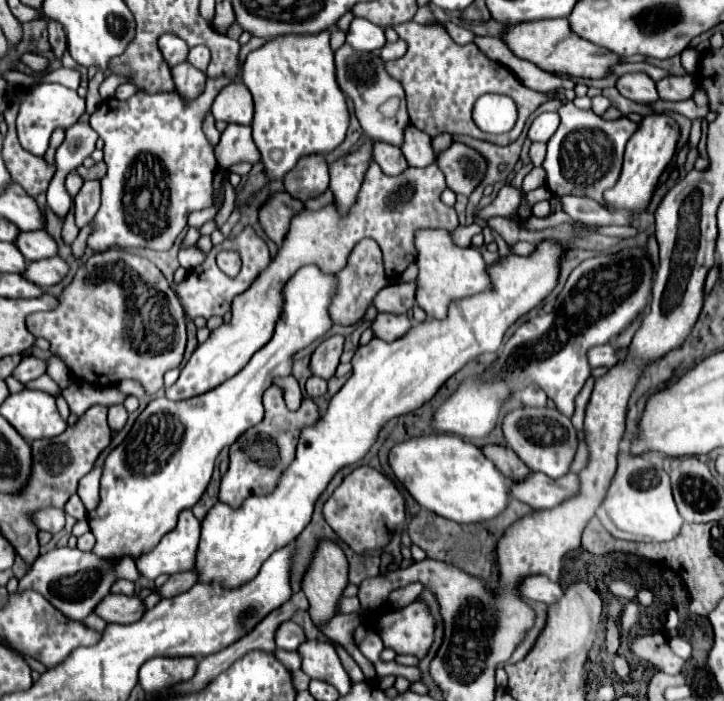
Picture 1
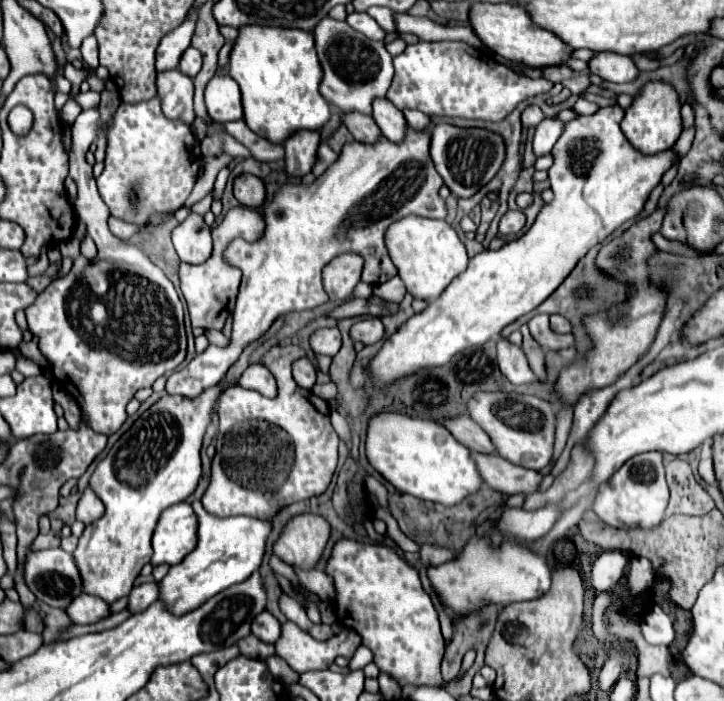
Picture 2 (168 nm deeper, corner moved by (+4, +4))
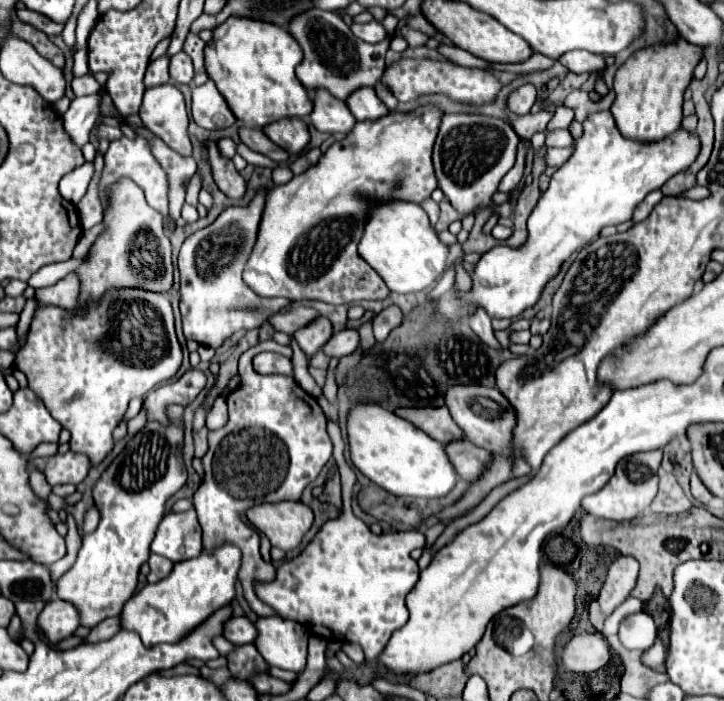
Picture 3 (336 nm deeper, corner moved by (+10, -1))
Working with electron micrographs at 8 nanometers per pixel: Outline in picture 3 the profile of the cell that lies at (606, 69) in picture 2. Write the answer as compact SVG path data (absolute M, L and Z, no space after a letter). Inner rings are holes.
M572 50L572 52L566 52L564 56L558 58L560 64L564 64L570 72L598 72L598 70L604 70L606 64L604 64L604 56L598 56L598 54L590 54L586 50Z

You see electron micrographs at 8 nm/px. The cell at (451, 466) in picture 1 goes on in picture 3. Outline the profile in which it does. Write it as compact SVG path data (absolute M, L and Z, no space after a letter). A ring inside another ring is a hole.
M356 404L346 420L352 464L374 484L396 496L440 498L456 484L456 472L444 452L444 444L420 432L414 424L380 408L378 404Z

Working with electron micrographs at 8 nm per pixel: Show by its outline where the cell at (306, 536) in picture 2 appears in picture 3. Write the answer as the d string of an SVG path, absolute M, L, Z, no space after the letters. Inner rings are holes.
M280 502L250 508L248 520L270 538L272 546L288 552L300 544L314 516L304 502Z

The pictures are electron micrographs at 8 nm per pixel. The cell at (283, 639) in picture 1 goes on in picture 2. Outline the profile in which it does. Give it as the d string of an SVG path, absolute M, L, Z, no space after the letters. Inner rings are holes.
M262 611L262 613L254 619L254 623L252 623L252 633L254 633L258 639L266 641L266 643L274 643L274 641L278 641L278 637L282 635L282 625L280 625L280 621L278 621L272 613Z

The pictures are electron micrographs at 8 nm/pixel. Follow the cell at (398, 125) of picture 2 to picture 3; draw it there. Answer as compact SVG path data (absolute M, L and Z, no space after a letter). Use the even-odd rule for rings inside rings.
M360 88L358 92L352 92L352 96L348 96L348 108L354 114L356 120L374 120L380 118L384 114L388 114L388 108L384 108L382 100L376 96L374 88Z

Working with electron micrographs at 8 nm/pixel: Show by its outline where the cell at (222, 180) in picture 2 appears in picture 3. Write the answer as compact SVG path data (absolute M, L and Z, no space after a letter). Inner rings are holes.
M222 138L217 142L220 154L225 158L233 158L236 154L237 144L230 138Z

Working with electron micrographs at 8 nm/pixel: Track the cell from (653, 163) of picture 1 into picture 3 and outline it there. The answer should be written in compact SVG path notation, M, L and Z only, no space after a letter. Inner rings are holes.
M682 36L672 42L658 42L634 52L614 76L614 120L626 138L656 142L680 128L682 98L694 76L694 68L704 58L704 46L688 44Z

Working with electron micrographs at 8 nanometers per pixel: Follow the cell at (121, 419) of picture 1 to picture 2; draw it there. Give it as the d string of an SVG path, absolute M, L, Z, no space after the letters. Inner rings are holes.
M88 109L82 111L72 123L72 153L70 153L70 177L78 185L78 197L74 205L76 219L88 225L88 235L94 239L98 247L96 259L88 261L80 255L78 243L60 243L62 257L72 257L72 269L52 281L36 299L34 305L26 309L26 319L32 335L38 337L38 347L42 355L52 365L52 375L60 381L60 385L70 393L82 411L86 411L86 419L90 419L90 427L98 433L112 435L126 421L126 403L134 397L138 389L152 387L152 383L160 375L172 373L187 353L187 336L184 325L184 313L180 297L172 285L172 281L164 275L164 271L150 261L150 257L118 237L114 237L106 225L110 213L104 201L98 195L96 181L92 177L92 165L86 163L84 153L96 141L96 121L98 111Z

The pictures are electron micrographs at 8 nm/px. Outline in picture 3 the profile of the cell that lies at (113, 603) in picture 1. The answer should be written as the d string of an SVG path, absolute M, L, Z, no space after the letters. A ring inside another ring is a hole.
M52 600L38 614L38 626L44 632L48 644L58 644L68 638L80 624L78 612L72 604L64 600Z

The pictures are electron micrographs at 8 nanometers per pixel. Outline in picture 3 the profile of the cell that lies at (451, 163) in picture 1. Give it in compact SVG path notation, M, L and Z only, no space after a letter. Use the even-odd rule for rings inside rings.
M454 112L442 118L432 158L438 186L458 214L476 214L480 208L494 210L492 196L498 192L502 176L514 166L518 140L512 126L500 118L470 112Z

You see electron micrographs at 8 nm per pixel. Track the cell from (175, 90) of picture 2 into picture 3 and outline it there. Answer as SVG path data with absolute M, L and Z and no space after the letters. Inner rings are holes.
M162 84L144 92L138 116L150 132L162 138L172 150L190 156L188 140L188 112L182 92L174 84Z

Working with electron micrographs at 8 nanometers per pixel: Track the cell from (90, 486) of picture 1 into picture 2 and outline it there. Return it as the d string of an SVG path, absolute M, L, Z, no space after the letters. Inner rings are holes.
M86 487L82 491L82 497L76 507L76 519L88 525L88 523L96 521L102 513L104 513L104 503L96 497L96 493L90 487Z

